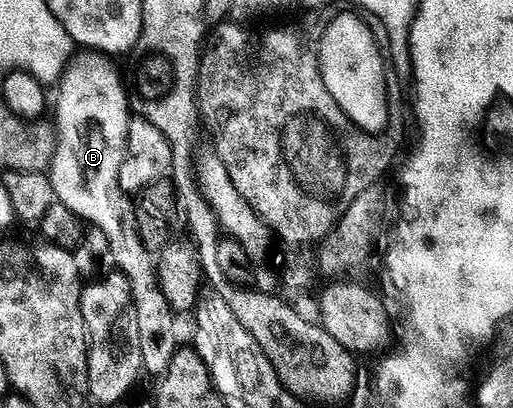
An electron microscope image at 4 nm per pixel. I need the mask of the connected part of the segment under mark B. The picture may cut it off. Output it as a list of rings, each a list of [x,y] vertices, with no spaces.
[[[93,50],[75,55],[62,71],[57,81],[58,101],[53,101],[52,116],[56,125],[54,156],[50,159],[48,175],[52,182],[55,201],[75,212],[79,219],[93,228],[99,229],[109,242],[109,261],[113,267],[125,274],[129,283],[133,305],[136,306],[137,332],[140,334],[140,350],[143,369],[149,374],[163,375],[177,352],[176,314],[170,303],[164,298],[162,288],[158,284],[158,271],[155,255],[145,246],[139,236],[136,204],[126,197],[127,189],[122,179],[122,163],[126,158],[126,139],[130,130],[132,109],[128,99],[128,88],[124,76],[118,73],[109,55]]]

